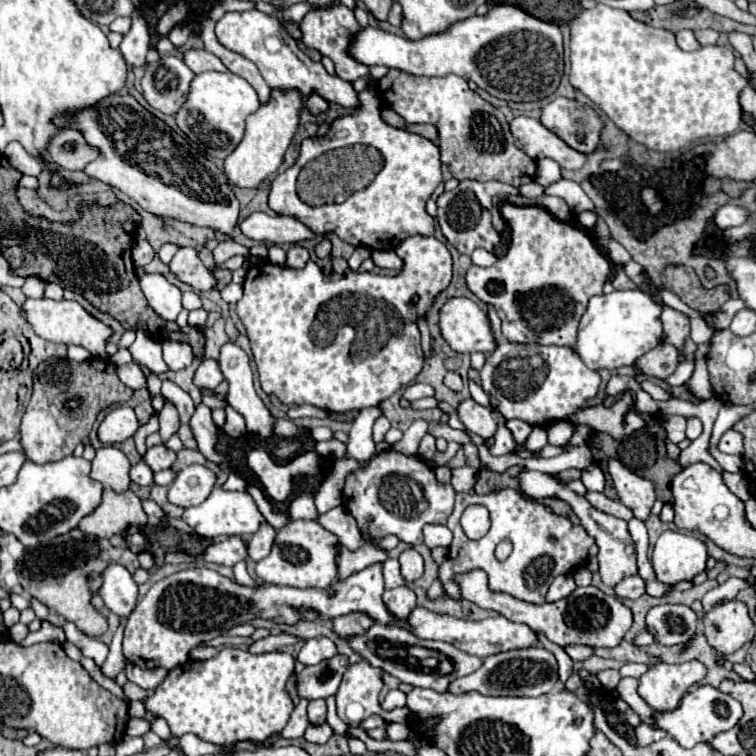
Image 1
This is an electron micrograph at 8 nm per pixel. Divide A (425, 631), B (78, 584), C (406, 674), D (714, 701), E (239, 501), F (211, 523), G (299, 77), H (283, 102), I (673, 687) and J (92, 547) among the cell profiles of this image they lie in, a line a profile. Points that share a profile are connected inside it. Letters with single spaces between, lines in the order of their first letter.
A
B J
C
D
E F
G
H
I

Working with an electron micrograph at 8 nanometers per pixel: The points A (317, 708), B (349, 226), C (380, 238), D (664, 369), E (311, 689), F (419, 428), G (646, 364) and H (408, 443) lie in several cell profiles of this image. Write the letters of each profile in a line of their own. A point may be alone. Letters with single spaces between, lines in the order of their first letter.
A
B C
D G
E
F H

